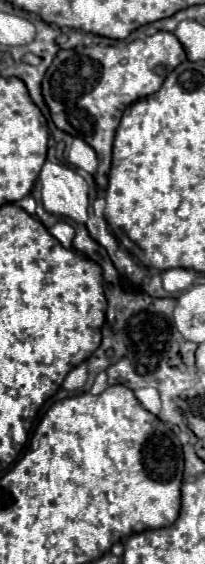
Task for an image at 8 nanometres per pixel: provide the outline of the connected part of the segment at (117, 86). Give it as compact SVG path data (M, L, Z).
M156 32L154 36L134 40L124 48L78 46L72 50L58 50L42 80L42 96L58 130L82 138L98 154L98 170L94 174L98 186L108 186L112 142L124 108L140 96L160 90L164 78L184 60L184 48L170 32Z

